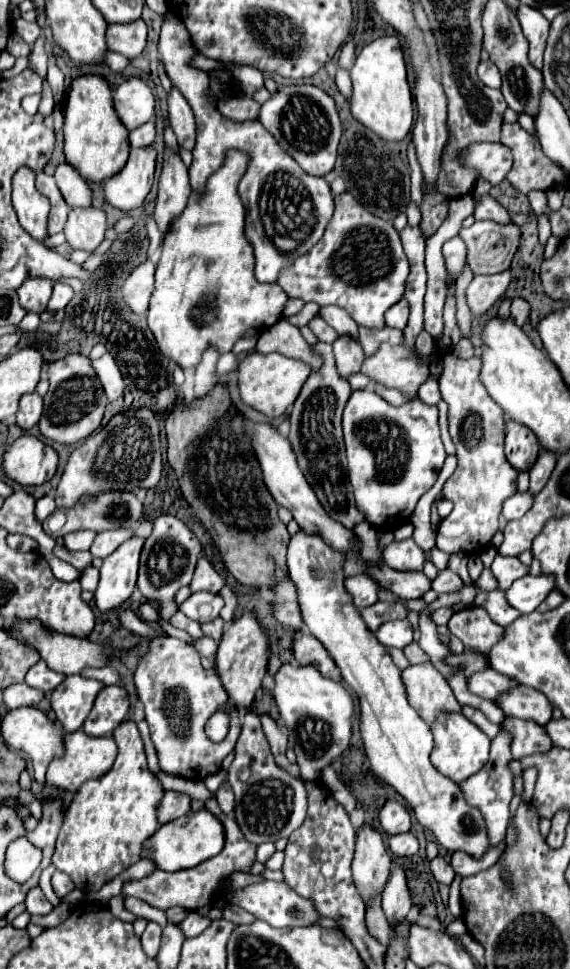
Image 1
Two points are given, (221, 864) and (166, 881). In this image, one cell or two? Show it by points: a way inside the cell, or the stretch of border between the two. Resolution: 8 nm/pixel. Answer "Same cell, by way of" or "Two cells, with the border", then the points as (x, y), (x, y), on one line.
Same cell, by way of (198, 886)

